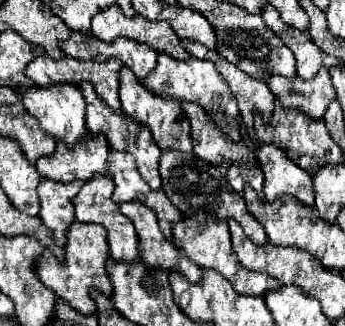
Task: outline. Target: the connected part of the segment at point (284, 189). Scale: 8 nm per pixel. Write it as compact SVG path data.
M258 145L256 159L264 171L264 199L276 201L278 197L292 195L308 207L314 207L312 177L304 169L298 169L282 149L276 145Z

